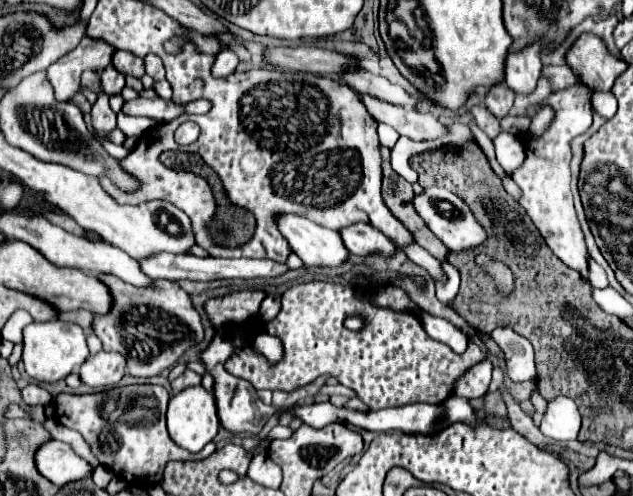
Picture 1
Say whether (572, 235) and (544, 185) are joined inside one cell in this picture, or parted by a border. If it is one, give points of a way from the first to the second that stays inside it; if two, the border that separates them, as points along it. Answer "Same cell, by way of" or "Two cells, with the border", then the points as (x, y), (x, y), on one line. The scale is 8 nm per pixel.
Same cell, by way of (554, 211)

